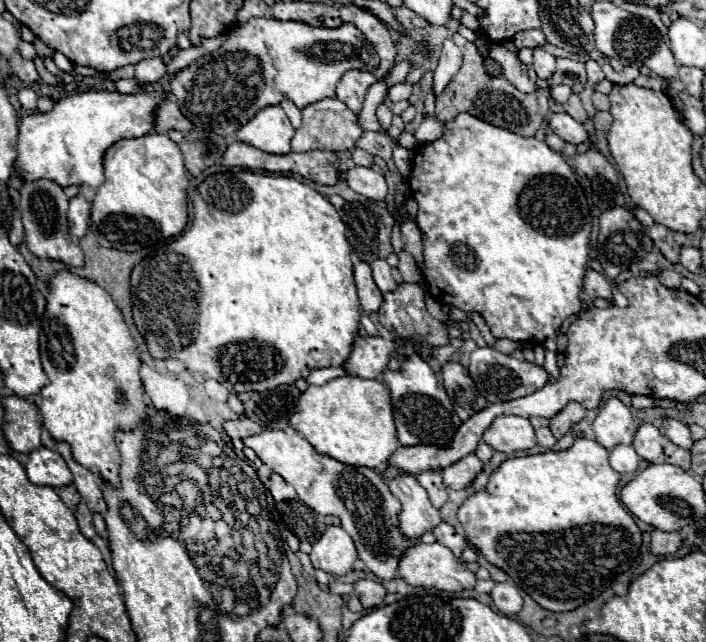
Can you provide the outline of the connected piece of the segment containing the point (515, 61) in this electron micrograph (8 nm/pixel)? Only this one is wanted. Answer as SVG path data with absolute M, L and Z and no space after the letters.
M496 47L494 53L492 53L492 57L494 57L494 61L500 63L504 79L510 81L516 89L520 89L520 91L524 91L524 93L536 91L534 81L530 81L528 73L526 73L526 67L524 67L524 63L518 59L516 53L512 53L512 51L504 49L504 47Z

